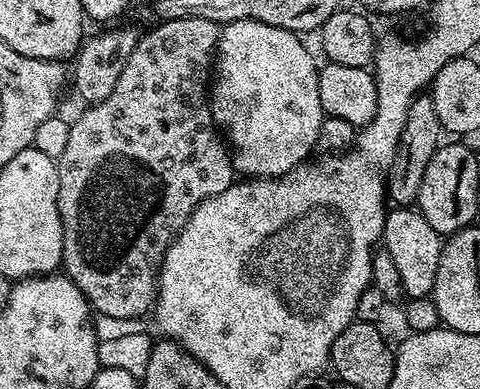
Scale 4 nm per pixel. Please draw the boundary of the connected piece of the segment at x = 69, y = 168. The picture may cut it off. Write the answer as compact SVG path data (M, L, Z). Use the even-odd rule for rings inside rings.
M172 19L150 28L154 29L141 34L136 51L132 51L132 59L128 59L124 75L120 75L120 83L116 83L112 95L108 95L108 99L104 99L98 105L83 108L83 113L78 118L73 118L64 155L56 158L60 175L58 206L64 235L61 268L65 276L74 281L78 290L85 295L86 302L95 314L113 315L116 319L145 318L153 310L158 299L158 272L162 270L162 260L168 247L188 223L188 219L201 201L220 195L220 191L224 191L236 181L234 165L230 161L231 150L218 126L214 124L208 96L208 82L211 80L212 66L216 61L220 26L208 19Z

